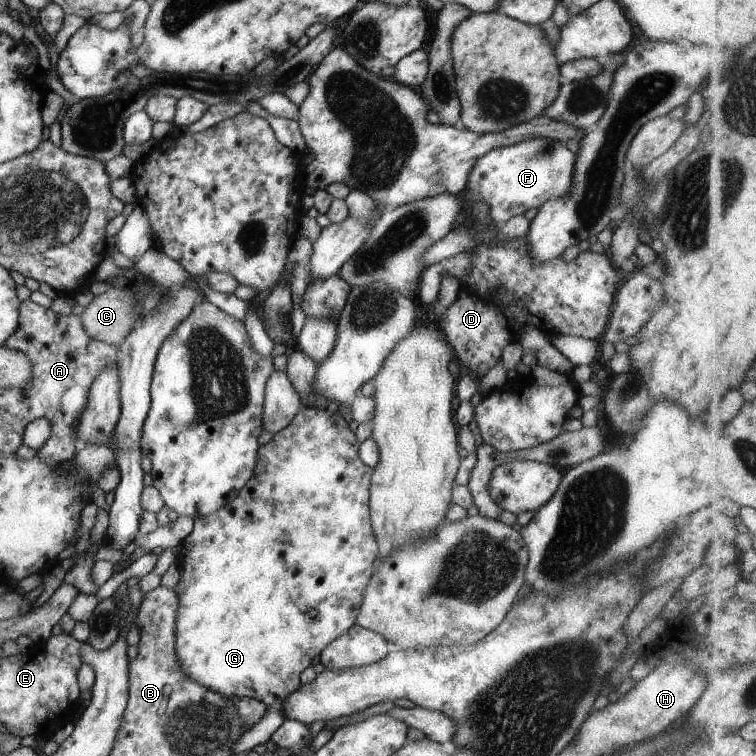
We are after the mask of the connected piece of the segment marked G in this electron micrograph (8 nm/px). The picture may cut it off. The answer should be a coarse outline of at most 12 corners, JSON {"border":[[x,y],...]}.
{"border":[[301,406],[176,557],[182,673],[281,706],[378,546],[346,415]]}

